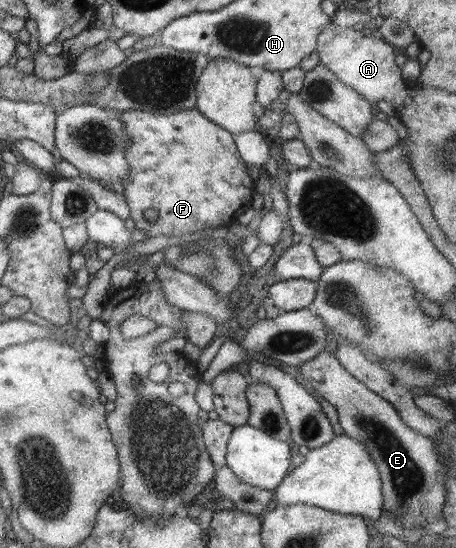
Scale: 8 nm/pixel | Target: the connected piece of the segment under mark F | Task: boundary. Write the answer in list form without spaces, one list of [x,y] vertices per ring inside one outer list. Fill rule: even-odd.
[[[195,107],[181,112],[171,113],[169,115],[131,110],[129,112],[119,113],[117,117],[119,118],[119,121],[121,121],[121,125],[123,125],[125,139],[127,139],[127,146],[125,146],[127,176],[125,176],[122,181],[122,196],[125,199],[130,212],[128,217],[133,220],[135,228],[142,230],[147,236],[183,236],[183,234],[197,232],[197,230],[203,228],[214,228],[217,226],[229,226],[230,224],[234,224],[237,222],[239,215],[252,208],[251,200],[255,194],[255,181],[247,174],[244,162],[235,150],[236,146],[235,143],[233,143],[232,134],[227,132],[224,128],[221,128],[218,124],[213,124],[210,120],[205,119]],[[147,208],[151,208],[151,210],[157,212],[154,222],[145,220],[143,214],[145,214]]]

